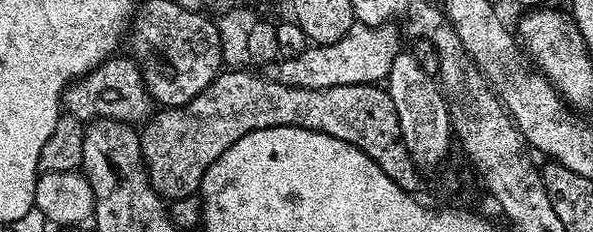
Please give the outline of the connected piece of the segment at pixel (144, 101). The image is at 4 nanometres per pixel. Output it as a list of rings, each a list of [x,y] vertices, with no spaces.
[[[115,55],[108,58],[107,61],[95,67],[92,72],[79,77],[73,85],[66,88],[64,105],[68,110],[69,116],[77,117],[83,123],[96,121],[99,117],[116,119],[117,121],[129,121],[131,123],[142,123],[151,116],[152,110],[150,110],[150,105],[152,106],[152,98],[149,90],[146,89],[141,64],[133,56],[122,56]]]

